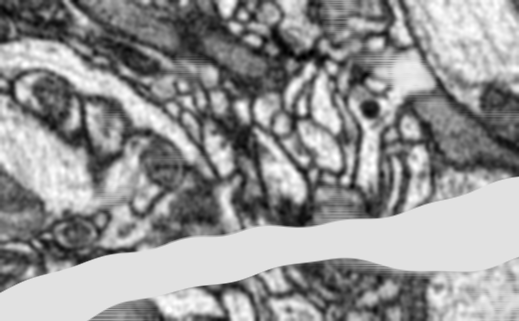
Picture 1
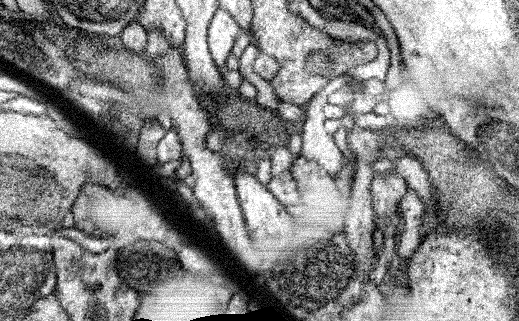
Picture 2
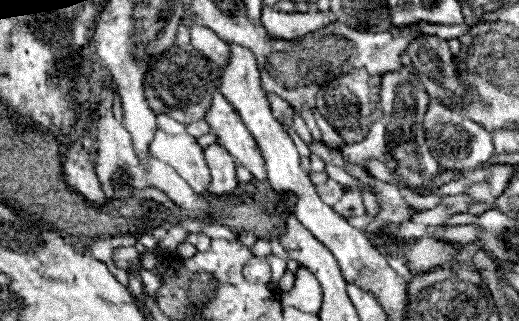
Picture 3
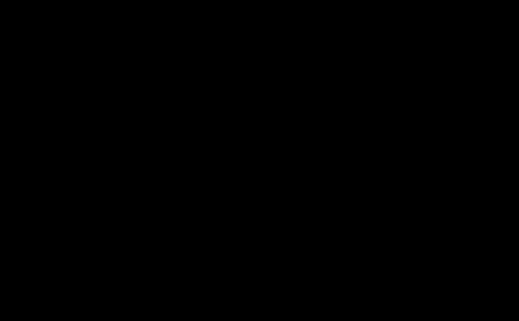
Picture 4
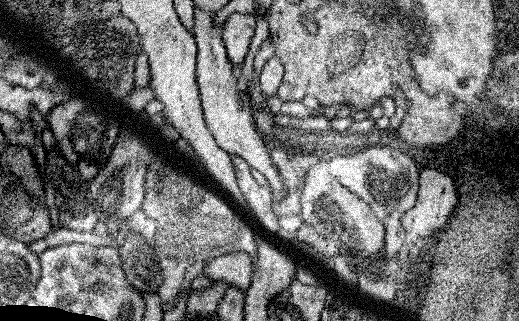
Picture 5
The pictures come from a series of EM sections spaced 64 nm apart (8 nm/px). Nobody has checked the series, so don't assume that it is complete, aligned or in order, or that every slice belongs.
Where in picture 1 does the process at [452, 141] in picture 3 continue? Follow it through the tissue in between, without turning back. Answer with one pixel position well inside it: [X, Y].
[44, 93]

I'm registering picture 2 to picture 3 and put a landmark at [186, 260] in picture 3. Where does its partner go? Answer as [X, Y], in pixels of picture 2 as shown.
[339, 89]

